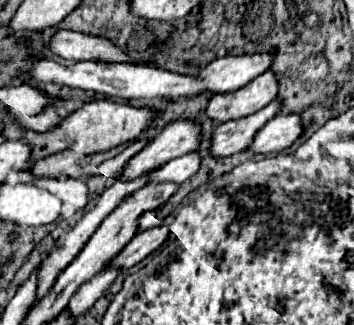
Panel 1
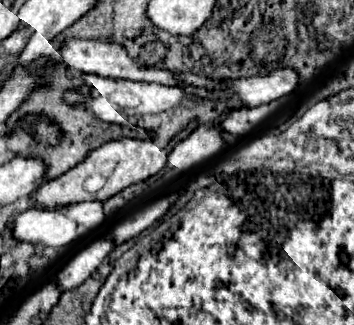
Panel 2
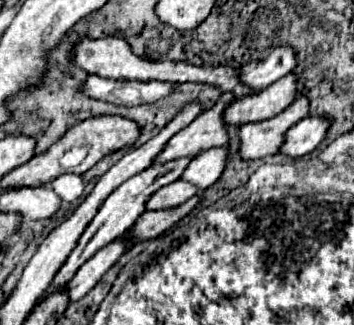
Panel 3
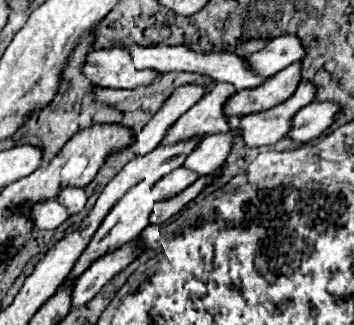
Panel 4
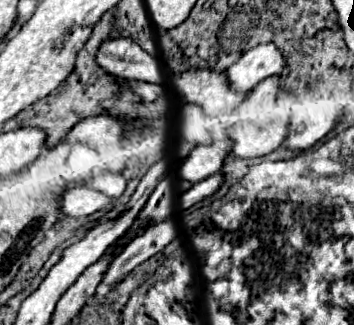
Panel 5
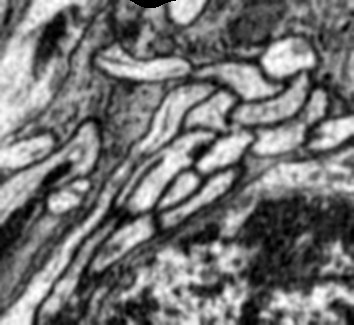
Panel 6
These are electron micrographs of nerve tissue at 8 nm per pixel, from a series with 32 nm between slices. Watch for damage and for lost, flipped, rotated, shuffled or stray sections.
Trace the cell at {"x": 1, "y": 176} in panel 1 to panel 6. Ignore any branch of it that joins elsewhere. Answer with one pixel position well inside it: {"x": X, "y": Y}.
{"x": 22, "y": 154}

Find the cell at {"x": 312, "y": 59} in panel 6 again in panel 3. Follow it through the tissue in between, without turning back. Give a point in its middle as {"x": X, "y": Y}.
{"x": 282, "y": 61}

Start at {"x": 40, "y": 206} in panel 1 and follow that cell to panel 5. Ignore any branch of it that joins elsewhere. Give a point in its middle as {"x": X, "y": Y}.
{"x": 84, "y": 203}

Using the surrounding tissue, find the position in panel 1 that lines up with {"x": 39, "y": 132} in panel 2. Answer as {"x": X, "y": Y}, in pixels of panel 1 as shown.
{"x": 17, "y": 101}

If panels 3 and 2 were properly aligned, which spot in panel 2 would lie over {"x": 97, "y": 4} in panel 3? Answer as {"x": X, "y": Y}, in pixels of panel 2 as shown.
{"x": 93, "y": 5}

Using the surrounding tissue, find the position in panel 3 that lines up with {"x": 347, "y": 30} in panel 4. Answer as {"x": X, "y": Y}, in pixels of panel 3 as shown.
{"x": 346, "y": 35}

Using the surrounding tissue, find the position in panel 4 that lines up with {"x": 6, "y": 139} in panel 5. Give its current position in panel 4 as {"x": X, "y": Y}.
{"x": 12, "y": 154}

